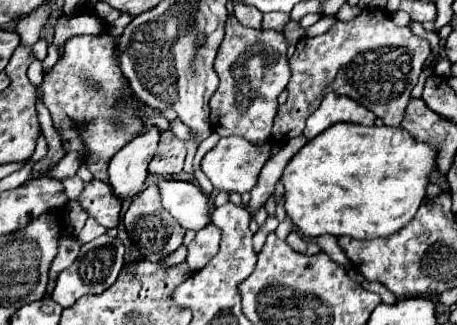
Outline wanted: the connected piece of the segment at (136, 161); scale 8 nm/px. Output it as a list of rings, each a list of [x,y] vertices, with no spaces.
[[[150,127],[140,133],[128,145],[124,145],[108,165],[108,183],[112,185],[114,195],[120,199],[134,197],[144,189],[146,169],[156,153],[156,145],[160,139],[160,129]]]

